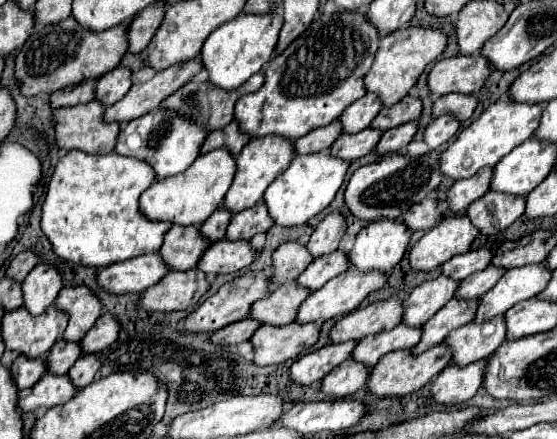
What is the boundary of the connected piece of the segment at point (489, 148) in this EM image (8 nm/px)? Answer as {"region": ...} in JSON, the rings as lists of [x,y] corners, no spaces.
{"region":[[[497,101],[487,107],[479,119],[475,119],[467,129],[463,129],[457,139],[441,153],[441,171],[451,179],[467,179],[473,177],[481,167],[495,167],[501,157],[505,157],[511,149],[521,145],[525,139],[533,137],[537,123],[541,119],[541,103],[517,103],[517,101]]]}

